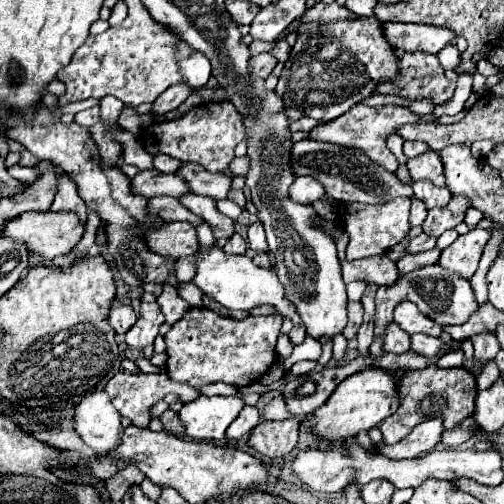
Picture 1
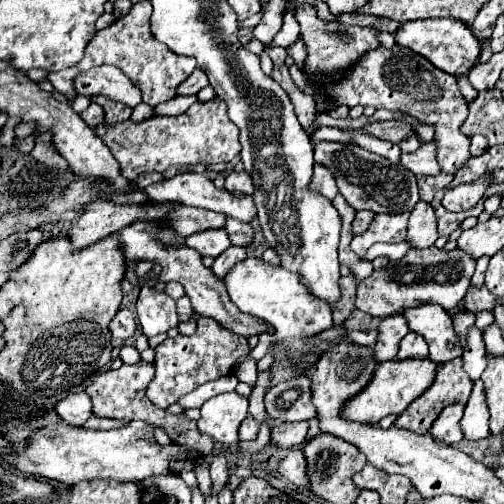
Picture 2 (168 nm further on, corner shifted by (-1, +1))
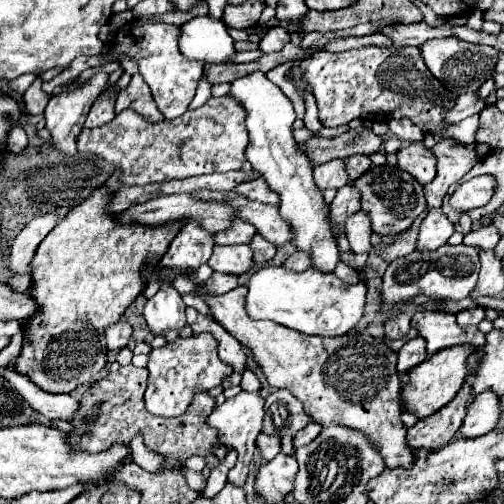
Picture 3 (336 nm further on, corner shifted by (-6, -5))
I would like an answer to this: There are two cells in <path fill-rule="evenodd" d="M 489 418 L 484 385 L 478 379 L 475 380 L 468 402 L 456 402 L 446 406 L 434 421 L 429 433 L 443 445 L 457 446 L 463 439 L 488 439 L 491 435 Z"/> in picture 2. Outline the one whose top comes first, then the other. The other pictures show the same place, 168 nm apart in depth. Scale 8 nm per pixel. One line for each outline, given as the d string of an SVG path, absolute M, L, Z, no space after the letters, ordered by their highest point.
M478 379L475 380L470 399L466 403L464 417L460 421L464 439L468 441L488 439L491 435L489 418L490 414L486 402L484 385Z
M456 402L450 404L442 410L441 415L434 421L433 427L429 433L433 439L440 440L439 443L443 445L457 444L464 439L464 434L460 421L464 417L464 410L466 403Z

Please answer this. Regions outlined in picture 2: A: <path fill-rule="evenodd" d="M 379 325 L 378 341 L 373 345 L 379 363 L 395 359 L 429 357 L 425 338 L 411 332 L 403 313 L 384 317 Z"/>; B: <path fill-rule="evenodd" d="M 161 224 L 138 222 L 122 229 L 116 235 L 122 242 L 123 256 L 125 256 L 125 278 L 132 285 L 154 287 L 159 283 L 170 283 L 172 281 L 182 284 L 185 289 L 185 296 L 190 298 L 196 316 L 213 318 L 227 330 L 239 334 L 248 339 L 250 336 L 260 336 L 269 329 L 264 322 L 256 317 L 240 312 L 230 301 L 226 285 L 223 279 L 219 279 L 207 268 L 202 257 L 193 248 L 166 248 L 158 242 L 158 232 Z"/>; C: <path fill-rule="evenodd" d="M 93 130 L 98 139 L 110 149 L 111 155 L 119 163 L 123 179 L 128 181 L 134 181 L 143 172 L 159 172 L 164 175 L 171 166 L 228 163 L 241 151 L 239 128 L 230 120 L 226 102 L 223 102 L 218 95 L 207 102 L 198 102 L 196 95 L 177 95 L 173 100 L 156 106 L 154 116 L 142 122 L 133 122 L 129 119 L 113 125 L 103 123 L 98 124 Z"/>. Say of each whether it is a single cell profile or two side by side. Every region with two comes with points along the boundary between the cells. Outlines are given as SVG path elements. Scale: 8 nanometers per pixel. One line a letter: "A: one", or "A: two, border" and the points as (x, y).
A: two, border (410, 332), (399, 342), (395, 354), (397, 358)
B: one
C: two, border (197, 101), (178, 115), (154, 115)

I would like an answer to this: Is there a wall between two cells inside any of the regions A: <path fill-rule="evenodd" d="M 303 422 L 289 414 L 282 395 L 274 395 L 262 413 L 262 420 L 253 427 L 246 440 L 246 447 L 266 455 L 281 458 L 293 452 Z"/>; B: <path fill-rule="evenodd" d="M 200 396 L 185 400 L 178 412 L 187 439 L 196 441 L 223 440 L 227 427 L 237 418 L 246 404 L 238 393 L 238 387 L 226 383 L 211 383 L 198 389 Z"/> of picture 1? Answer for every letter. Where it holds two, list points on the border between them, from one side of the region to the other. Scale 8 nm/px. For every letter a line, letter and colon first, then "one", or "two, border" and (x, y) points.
A: two, border (292, 417), (277, 419), (262, 420)
B: two, border (238, 393), (233, 395), (200, 395)

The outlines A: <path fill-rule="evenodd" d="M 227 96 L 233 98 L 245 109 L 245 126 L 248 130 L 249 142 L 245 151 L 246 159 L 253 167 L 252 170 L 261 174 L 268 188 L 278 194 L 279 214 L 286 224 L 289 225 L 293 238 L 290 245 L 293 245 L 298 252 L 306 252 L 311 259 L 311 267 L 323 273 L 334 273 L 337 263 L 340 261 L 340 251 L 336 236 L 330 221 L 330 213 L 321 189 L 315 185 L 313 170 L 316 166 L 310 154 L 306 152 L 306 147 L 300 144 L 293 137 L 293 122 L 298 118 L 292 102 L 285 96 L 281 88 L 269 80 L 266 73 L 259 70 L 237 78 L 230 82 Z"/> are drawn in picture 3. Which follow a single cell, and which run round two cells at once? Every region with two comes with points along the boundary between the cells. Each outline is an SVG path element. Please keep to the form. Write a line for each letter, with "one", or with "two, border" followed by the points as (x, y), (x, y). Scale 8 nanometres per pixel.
A: one

